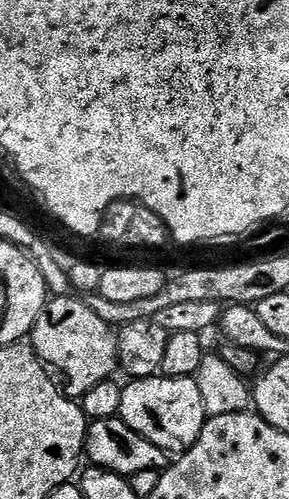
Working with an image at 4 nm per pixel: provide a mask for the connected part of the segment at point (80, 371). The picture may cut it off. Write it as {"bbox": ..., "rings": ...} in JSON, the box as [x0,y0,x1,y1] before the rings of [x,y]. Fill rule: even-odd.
{"bbox":[30,296,118,400],"rings":[[[56,296],[44,305],[30,335],[30,345],[45,366],[57,375],[64,374],[68,381],[66,393],[69,398],[79,400],[94,384],[102,384],[118,370],[117,331],[90,312],[87,301],[76,296]]]}

